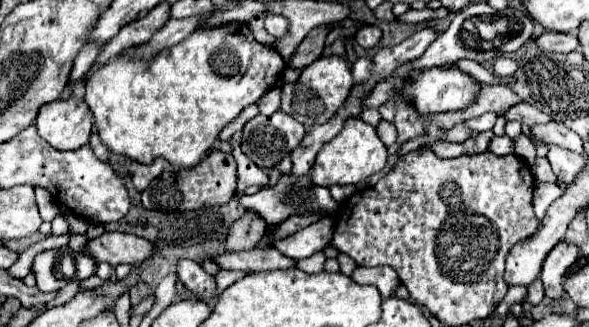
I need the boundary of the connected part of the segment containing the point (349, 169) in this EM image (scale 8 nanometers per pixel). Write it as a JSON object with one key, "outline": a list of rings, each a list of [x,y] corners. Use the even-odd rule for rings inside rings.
{"outline":[[[348,119],[344,123],[342,131],[320,149],[316,163],[310,169],[310,177],[314,179],[314,183],[318,183],[322,187],[356,185],[368,177],[372,177],[374,173],[380,173],[386,165],[386,157],[388,157],[386,147],[378,139],[376,129],[368,123],[364,123],[362,119]]]}

